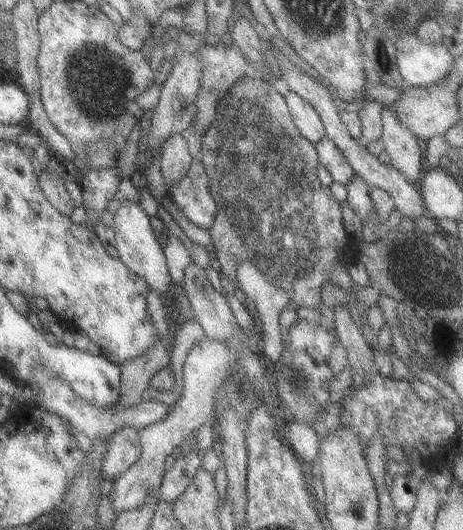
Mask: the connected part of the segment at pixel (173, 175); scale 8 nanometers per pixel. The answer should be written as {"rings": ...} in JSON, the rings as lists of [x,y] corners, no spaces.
{"rings":[[[175,134],[167,138],[160,153],[160,167],[164,183],[180,182],[187,174],[193,161],[186,140],[181,134]]]}

